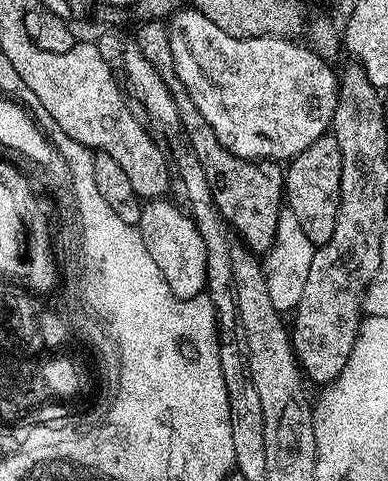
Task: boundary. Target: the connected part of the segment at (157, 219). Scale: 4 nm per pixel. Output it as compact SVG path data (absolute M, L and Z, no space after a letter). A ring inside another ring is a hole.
M169 198L148 201L144 205L145 213L142 214L140 223L153 224L153 229L147 232L151 258L155 266L159 266L159 274L163 274L171 294L175 294L175 298L186 300L205 292L207 254L203 250L203 238L199 238L199 230L193 217L180 203L178 204L172 204Z

